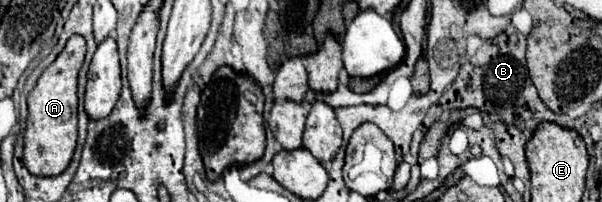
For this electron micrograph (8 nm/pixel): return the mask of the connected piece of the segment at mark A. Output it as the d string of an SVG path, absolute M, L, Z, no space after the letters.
M71 36L63 52L47 66L37 80L37 86L29 92L29 116L25 128L25 154L23 162L35 176L57 176L61 174L75 152L77 142L77 74L85 58L83 36Z

